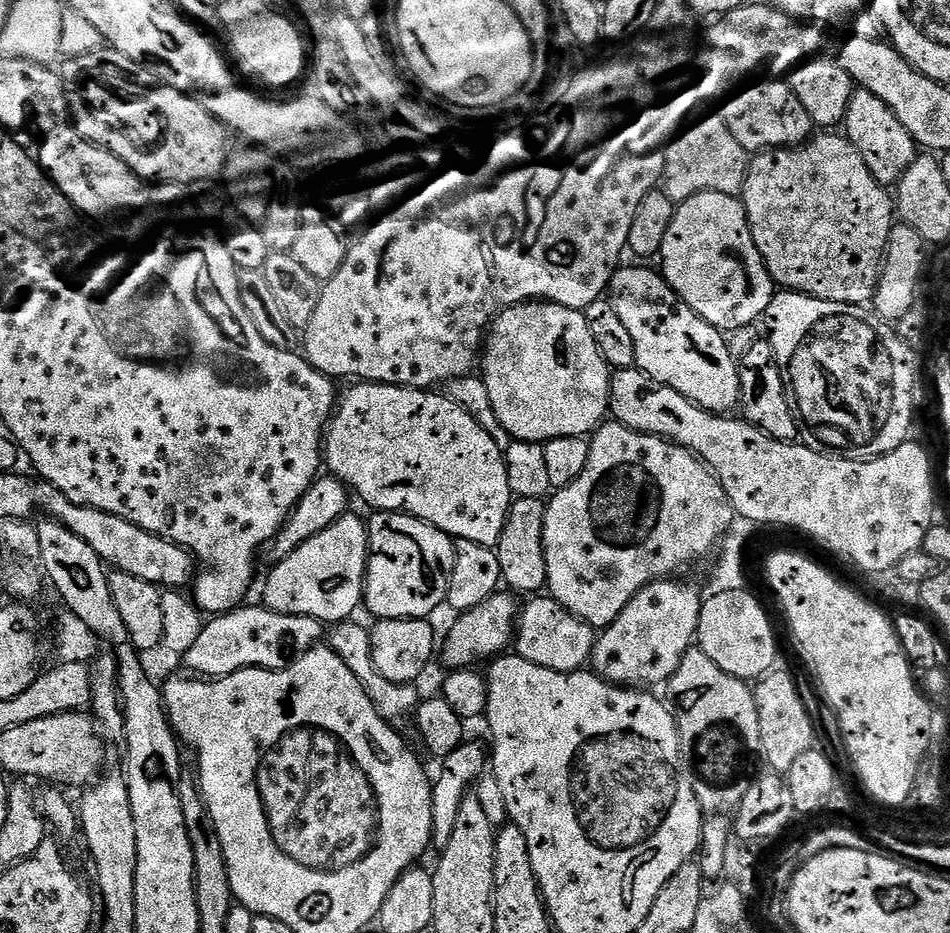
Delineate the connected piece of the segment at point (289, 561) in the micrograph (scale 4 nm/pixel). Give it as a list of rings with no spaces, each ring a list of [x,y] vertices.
[[[346,514],[334,526],[314,534],[310,542],[302,542],[298,550],[279,561],[280,565],[268,576],[264,584],[263,607],[278,614],[314,618],[325,626],[335,626],[341,621],[355,617],[356,607],[361,607],[364,598],[364,580],[368,577],[368,526],[353,514]]]

